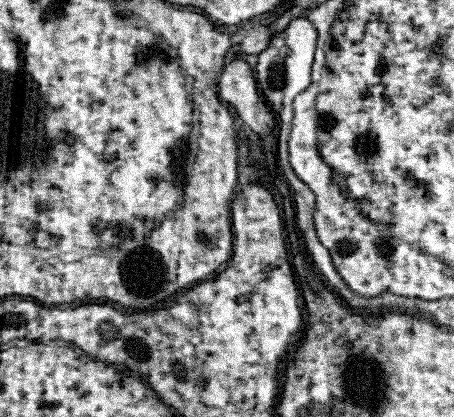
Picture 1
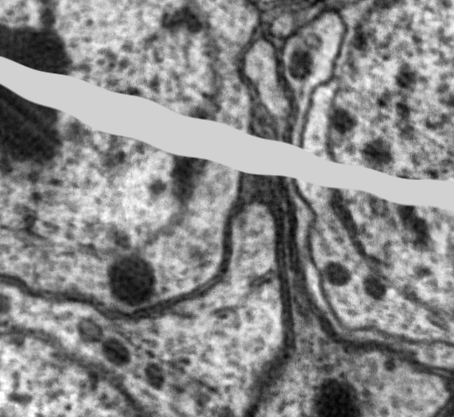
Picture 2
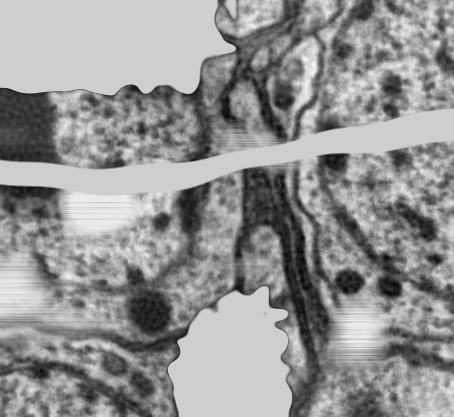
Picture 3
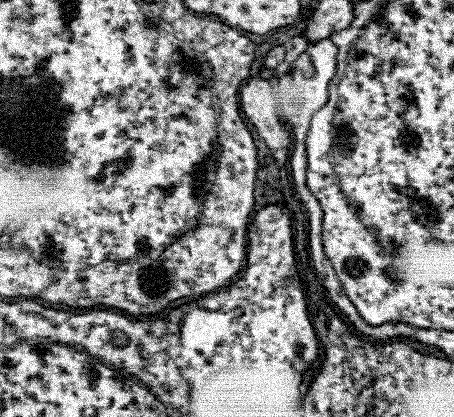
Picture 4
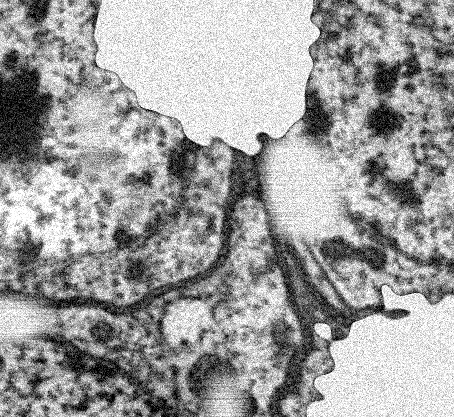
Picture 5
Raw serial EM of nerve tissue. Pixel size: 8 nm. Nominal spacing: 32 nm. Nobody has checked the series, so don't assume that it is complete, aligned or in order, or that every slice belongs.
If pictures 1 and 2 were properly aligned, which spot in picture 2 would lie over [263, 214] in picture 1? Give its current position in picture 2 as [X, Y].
[261, 228]

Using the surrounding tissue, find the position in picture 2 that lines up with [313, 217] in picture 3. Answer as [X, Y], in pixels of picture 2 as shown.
[309, 204]

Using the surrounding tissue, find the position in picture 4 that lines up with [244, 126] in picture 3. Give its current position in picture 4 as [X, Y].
[257, 122]

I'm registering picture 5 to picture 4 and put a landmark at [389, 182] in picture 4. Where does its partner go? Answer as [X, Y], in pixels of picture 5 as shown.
[365, 163]

